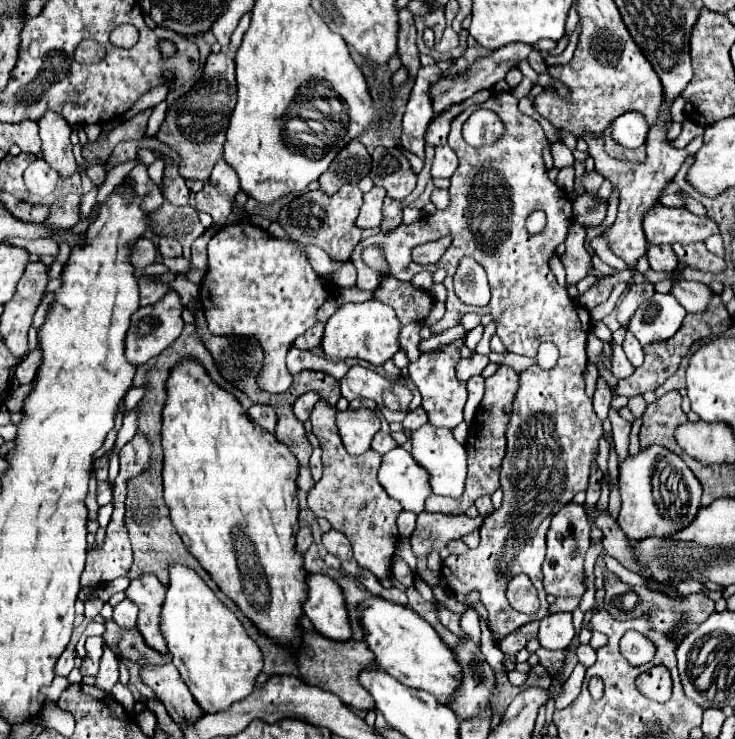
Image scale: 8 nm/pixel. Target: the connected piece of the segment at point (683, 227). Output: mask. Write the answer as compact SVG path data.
M655 205L651 211L647 211L643 219L643 229L651 245L687 245L695 241L705 241L709 235L719 233L719 227L713 219L693 215L685 207L669 209L663 205Z

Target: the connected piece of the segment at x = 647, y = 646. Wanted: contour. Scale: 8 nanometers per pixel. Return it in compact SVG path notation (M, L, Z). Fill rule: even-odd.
M629 631L621 639L621 653L631 665L645 665L655 655L655 647L651 641L641 637L641 633Z

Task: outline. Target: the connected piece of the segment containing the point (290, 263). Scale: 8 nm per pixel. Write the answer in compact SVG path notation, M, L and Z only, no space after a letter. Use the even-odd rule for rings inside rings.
M251 223L223 227L207 245L209 267L201 283L199 301L205 309L209 331L213 335L257 337L265 351L265 367L259 373L259 387L269 393L283 393L291 385L291 373L285 367L285 355L293 341L317 321L327 321L339 307L331 289L327 289L305 255L291 241L271 237Z

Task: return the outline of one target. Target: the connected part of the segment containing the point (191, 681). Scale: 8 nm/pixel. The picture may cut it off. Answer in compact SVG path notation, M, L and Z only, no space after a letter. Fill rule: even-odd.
M173 565L169 571L169 587L161 611L161 631L171 651L173 665L179 669L195 703L205 713L229 709L231 703L253 691L255 679L263 669L259 647L245 633L231 609L227 609L205 581L185 565Z

